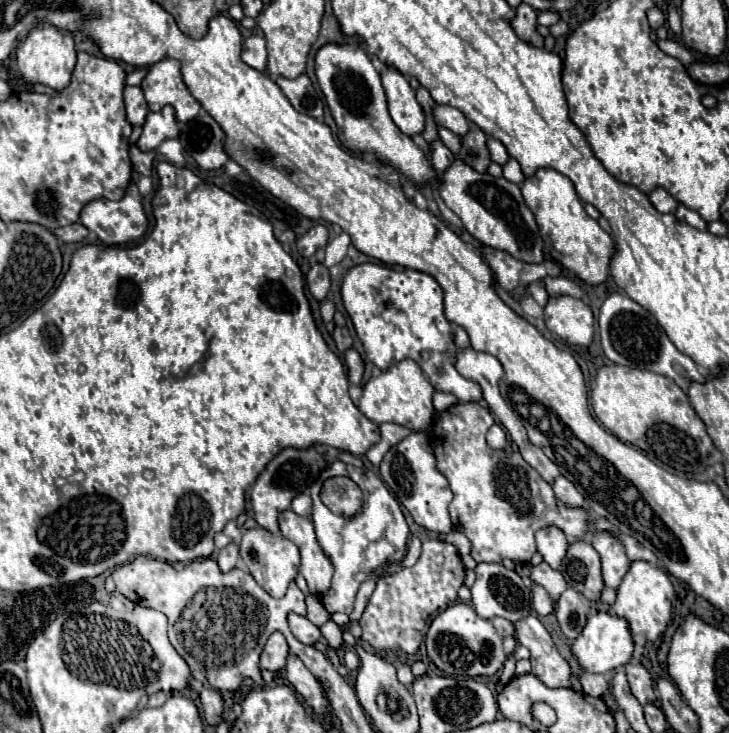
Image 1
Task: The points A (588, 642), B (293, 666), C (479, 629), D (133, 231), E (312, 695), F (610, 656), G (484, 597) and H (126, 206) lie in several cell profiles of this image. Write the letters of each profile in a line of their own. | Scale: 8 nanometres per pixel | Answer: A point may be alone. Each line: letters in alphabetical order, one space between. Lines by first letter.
A F
B E
C
D H
G

